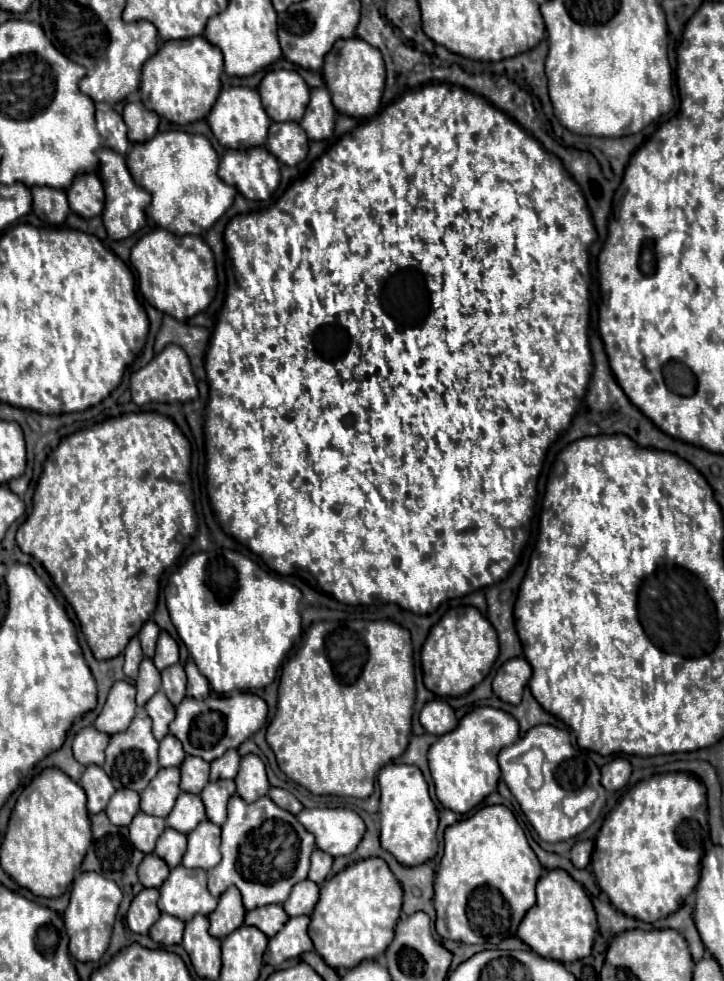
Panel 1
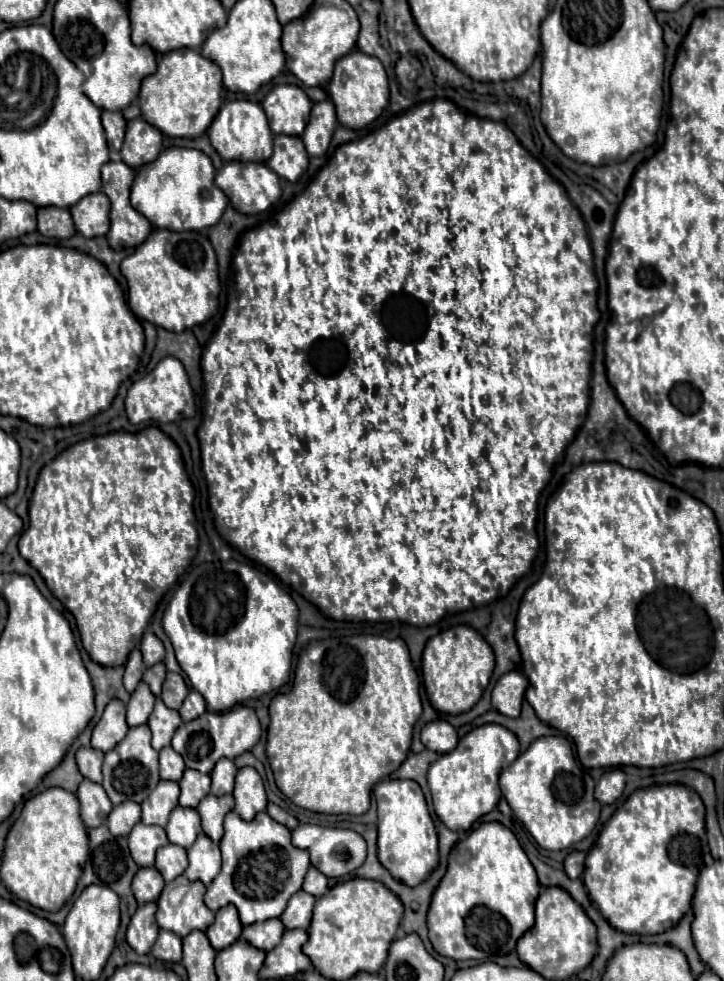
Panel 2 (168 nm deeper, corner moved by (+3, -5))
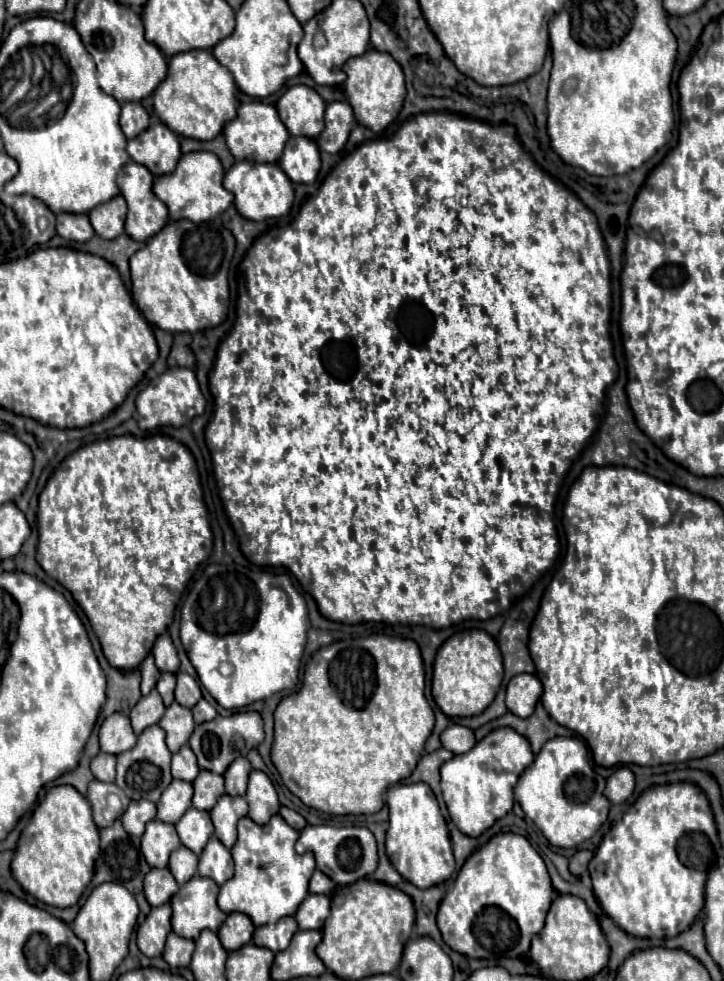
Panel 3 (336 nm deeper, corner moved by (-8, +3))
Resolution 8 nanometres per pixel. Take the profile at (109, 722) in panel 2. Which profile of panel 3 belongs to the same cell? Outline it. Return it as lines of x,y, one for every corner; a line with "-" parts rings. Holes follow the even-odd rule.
122,712
110,714
100,726
100,748
108,754
120,754
136,744
136,734
128,716

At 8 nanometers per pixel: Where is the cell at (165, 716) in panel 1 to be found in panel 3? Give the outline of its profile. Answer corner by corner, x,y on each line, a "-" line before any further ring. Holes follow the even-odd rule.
176,700
166,708
164,718
158,722
160,728
166,732
166,744
170,752
180,750
188,742
188,734
194,730
194,720
192,720
192,710
178,704

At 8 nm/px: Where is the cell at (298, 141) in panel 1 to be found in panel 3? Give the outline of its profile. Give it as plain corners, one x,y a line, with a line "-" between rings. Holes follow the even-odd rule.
290,136
278,164
292,182
312,184
320,170
320,150
308,136

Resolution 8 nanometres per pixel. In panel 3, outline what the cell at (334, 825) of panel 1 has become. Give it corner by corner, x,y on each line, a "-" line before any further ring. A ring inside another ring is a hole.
308,824
296,842
296,852
302,854
312,850
316,856
316,866
324,874
328,874
338,886
352,884
376,870
378,854
376,854
376,840
368,828
360,826
312,826

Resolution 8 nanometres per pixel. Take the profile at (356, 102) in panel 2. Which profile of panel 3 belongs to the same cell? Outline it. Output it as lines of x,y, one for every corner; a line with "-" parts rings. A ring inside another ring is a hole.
368,48
362,56
350,58
342,70
346,72
346,82
344,82
344,94
350,106
354,108
356,122
374,130
382,132
386,126
394,122
398,116
404,96
406,96
406,86
404,86
404,72
400,64
388,54
388,52
378,52
374,48

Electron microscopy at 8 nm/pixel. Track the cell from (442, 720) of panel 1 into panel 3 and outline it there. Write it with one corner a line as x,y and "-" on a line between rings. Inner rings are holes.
450,724
440,734
440,740
442,740
442,746
446,750
452,750
454,754
464,754
476,744
474,732
470,728
466,728
466,726
460,726
460,724

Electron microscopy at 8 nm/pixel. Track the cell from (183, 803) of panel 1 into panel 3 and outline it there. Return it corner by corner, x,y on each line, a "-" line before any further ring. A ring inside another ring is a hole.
188,808
186,814
176,822
176,830
180,834
180,840
186,848
192,852
200,854
200,850
206,846
208,838
214,834
214,826
210,820
210,812
198,810
198,808

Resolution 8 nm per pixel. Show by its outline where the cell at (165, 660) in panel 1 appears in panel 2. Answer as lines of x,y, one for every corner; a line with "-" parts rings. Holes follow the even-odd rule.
155,664
151,668
145,670
145,676
143,676
143,682
149,686
151,694
153,696
159,696
161,694
161,684
165,680
165,664

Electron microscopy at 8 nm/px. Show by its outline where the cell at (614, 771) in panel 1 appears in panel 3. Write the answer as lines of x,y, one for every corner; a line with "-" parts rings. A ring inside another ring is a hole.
628,766
618,768
608,780
606,780
606,790
604,796
612,802
612,804
620,804
626,798
630,798
630,794
634,792
634,774

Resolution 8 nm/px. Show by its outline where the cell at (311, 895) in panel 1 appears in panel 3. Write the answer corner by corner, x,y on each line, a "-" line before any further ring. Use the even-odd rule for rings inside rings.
308,894
298,906
296,922
300,930
322,930
324,918
330,910
330,898
326,894

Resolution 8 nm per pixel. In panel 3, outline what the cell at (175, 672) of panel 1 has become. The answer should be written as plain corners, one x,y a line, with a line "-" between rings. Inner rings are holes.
178,672
178,684
176,684
176,702
180,702
182,706
188,706
192,708
200,698
202,698
202,692
200,692
200,686
198,682
186,674
186,672

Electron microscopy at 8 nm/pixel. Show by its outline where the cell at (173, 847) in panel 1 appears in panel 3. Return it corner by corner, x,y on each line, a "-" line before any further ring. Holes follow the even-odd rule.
180,846
178,850
172,852
170,864
168,868
172,870
176,882
188,882
188,878
192,878
192,874
196,874
196,866
198,866
198,856
188,850
186,846

